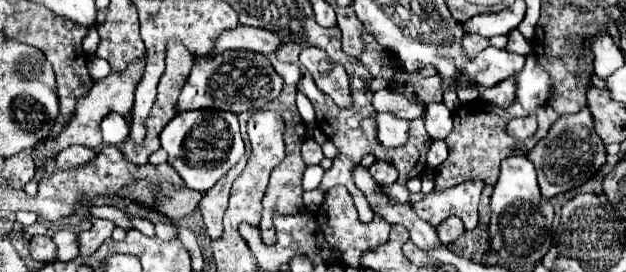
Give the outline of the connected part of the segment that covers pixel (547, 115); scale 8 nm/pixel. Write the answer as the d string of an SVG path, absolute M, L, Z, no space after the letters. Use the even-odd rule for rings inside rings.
M545 105L545 109L537 109L537 117L539 117L539 129L537 129L537 133L533 135L533 139L531 139L531 145L535 145L539 139L543 139L545 135L547 135L547 127L551 127L555 121L557 121L557 117L559 117L559 113L555 113L549 105Z

